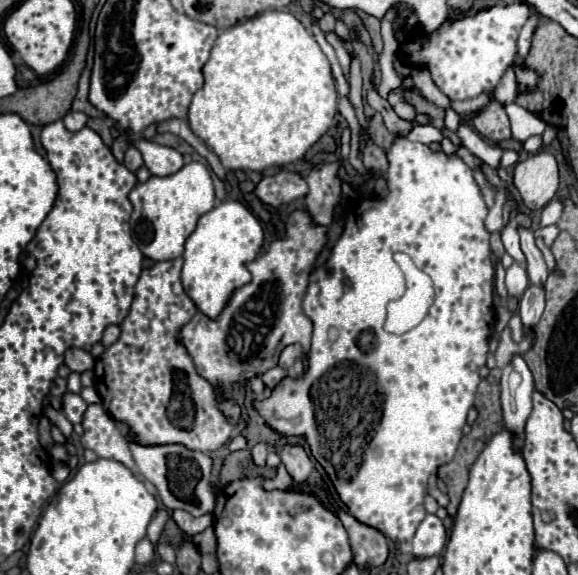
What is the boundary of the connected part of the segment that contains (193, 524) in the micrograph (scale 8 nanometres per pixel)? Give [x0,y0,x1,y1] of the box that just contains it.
[172,510,212,536]

